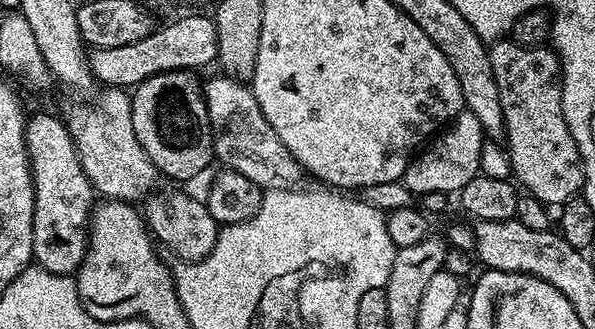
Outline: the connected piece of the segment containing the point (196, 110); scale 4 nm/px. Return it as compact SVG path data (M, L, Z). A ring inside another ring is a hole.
M187 69L159 73L147 77L131 94L134 135L138 135L138 143L142 143L156 170L176 181L198 176L214 161L208 102L204 99L201 78L196 77L199 76Z

